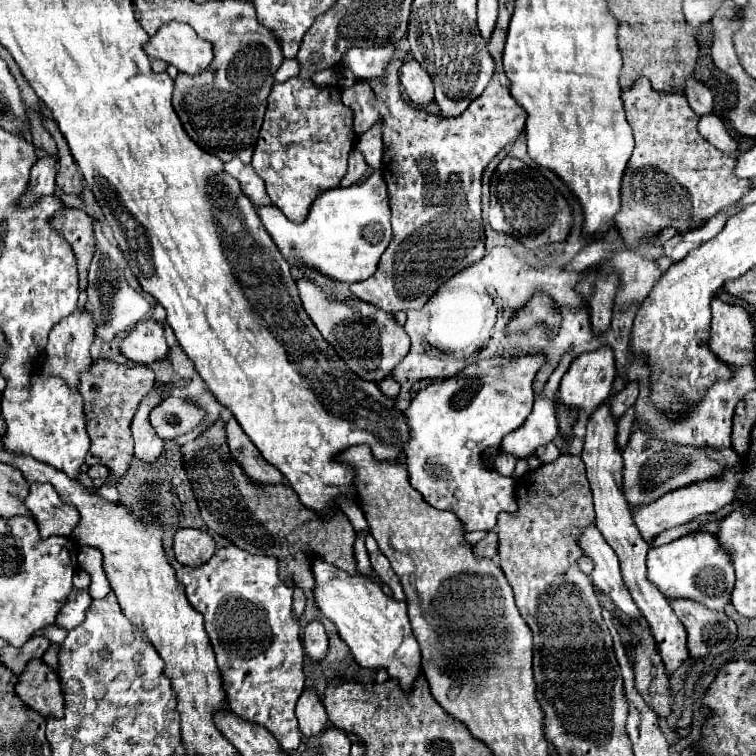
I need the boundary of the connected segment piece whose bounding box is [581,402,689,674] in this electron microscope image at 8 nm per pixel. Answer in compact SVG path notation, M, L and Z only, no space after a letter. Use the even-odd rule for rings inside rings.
M605 402L591 418L587 424L587 436L585 436L585 446L583 446L583 462L587 466L587 480L591 484L593 490L593 502L595 502L595 526L599 528L599 532L603 534L603 538L607 540L607 544L615 550L615 554L621 560L621 574L623 574L623 582L633 598L633 602L637 604L637 608L641 610L643 618L647 620L657 648L661 652L665 670L669 674L673 674L675 670L679 670L687 660L689 660L689 652L687 652L687 634L683 624L679 624L679 618L675 616L675 612L671 610L667 598L659 592L659 588L655 588L649 580L647 580L647 566L645 566L645 558L647 558L647 550L649 544L639 536L639 530L633 522L631 512L627 510L627 500L621 492L621 472L623 472L623 460L621 460L621 452L615 446L615 422L611 420L611 412L609 412L609 402Z

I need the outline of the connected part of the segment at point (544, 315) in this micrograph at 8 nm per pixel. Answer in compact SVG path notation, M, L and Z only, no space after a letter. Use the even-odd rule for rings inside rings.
M535 294L531 298L531 302L519 310L515 314L515 320L511 320L511 326L509 326L509 332L523 332L523 330L529 330L533 324L537 322L545 322L551 332L555 334L557 328L559 328L559 322L561 322L561 316L559 312L555 310L555 306L551 304L551 300L547 296L541 296L541 294Z

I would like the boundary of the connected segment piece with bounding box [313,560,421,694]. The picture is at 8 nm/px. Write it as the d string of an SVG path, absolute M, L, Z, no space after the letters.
M323 560L313 562L313 572L317 606L323 616L337 626L339 636L351 648L357 664L363 668L387 670L389 678L397 678L401 688L409 694L413 690L413 682L421 674L421 650L409 624L407 604L387 596L381 586L369 578L349 576Z

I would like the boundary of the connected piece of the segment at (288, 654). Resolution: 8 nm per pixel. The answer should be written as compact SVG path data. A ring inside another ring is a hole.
M235 546L219 548L209 562L199 568L177 566L177 580L183 584L191 606L205 616L205 630L217 656L217 666L227 692L229 710L253 724L265 726L281 750L293 754L301 746L301 732L295 718L295 702L305 688L303 646L299 640L299 624L293 616L293 588L285 586L277 576L277 560L263 554L249 554Z

